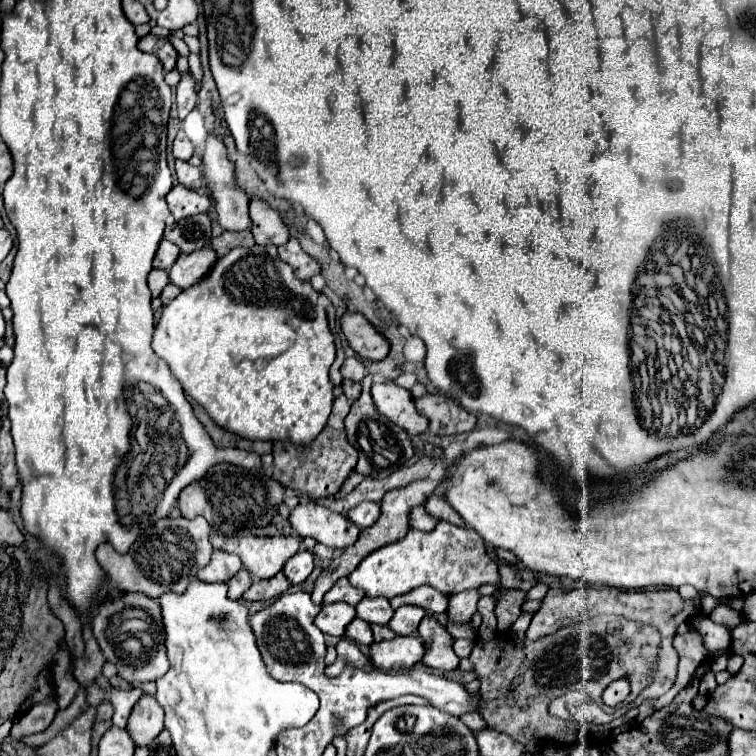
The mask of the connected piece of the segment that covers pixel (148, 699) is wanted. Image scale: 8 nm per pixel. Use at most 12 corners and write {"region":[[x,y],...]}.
{"region":[[142,696],[128,718],[136,746],[148,746],[164,728],[164,710]]}

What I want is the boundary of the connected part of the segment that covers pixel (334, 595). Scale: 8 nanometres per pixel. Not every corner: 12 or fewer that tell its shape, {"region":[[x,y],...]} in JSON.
{"region":[[340,578],[324,596],[324,602],[348,602],[356,606],[364,592],[348,578]]}

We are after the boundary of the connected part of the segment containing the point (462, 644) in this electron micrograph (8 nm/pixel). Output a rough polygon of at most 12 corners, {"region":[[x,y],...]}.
{"region":[[455,639],[453,650],[459,658],[468,658],[475,642]]}

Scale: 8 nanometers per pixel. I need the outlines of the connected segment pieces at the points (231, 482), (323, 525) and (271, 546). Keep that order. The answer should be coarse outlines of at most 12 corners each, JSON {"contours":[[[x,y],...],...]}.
{"contours":[[[218,464],[182,490],[184,518],[220,534],[268,526],[284,488]],[[316,502],[298,504],[288,520],[302,538],[336,550],[360,528]],[[228,536],[256,580],[276,576],[300,550],[292,536]]]}

